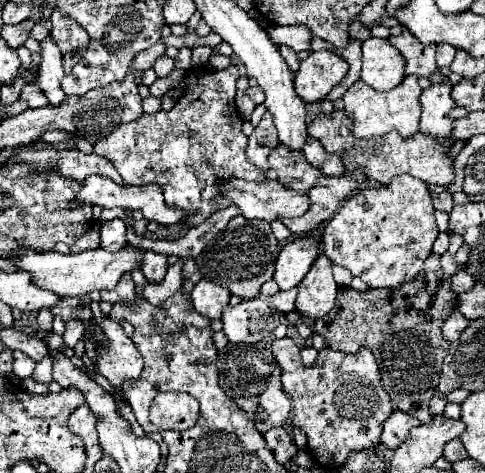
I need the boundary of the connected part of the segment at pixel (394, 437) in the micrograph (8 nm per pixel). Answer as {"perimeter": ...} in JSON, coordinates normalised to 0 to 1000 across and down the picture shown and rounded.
{"perimeter":[[[812,869],[796,890],[792,890],[792,911],[788,911],[788,937],[804,949],[816,949],[833,928],[841,928],[841,915],[849,903],[866,899],[866,890],[833,869]]]}

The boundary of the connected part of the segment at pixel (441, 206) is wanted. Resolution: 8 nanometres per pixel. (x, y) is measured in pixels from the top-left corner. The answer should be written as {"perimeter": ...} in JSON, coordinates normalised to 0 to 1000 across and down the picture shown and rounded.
{"perimeter":[[[915,404],[915,408],[891,408],[891,425],[895,425],[895,442],[915,446],[915,450],[928,450],[932,438],[936,438],[932,412],[924,404]]]}

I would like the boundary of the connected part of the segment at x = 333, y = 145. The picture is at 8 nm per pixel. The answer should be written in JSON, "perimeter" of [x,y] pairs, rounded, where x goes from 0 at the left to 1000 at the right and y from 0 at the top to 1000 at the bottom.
{"perimeter":[[[689,235],[685,252],[672,252],[668,243],[660,243],[656,252],[647,252],[643,264],[635,264],[635,277],[643,290],[652,290],[664,302],[672,323],[701,328],[709,357],[718,366],[746,362],[763,378],[788,391],[800,391],[812,374],[833,370],[833,366],[858,378],[870,378],[874,387],[895,387],[895,391],[915,391],[915,395],[936,387],[936,336],[924,332],[924,319],[936,307],[932,294],[911,294],[907,302],[903,294],[891,294],[887,285],[874,285],[874,281],[858,281],[833,294],[821,277],[804,277],[784,290],[738,298],[726,285],[726,256],[713,247],[709,235]]]}

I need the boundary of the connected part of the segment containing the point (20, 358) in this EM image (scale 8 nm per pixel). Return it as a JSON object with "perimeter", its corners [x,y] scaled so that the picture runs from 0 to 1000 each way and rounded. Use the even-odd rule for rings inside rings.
{"perimeter":[[[29,742],[29,793],[41,797],[41,801],[54,801],[66,793],[70,784],[70,772],[66,759],[58,759],[58,751],[45,742]]]}

